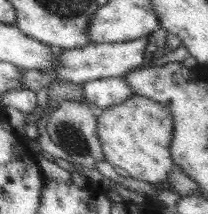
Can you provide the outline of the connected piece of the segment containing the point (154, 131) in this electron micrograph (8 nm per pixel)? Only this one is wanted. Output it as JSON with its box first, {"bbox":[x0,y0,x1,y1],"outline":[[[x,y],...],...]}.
{"bbox":[97,94,175,184],"outline":[[[133,94],[128,100],[97,113],[98,138],[107,162],[122,167],[132,178],[150,184],[167,179],[168,173],[175,169],[170,152],[174,119],[165,104]]]}

